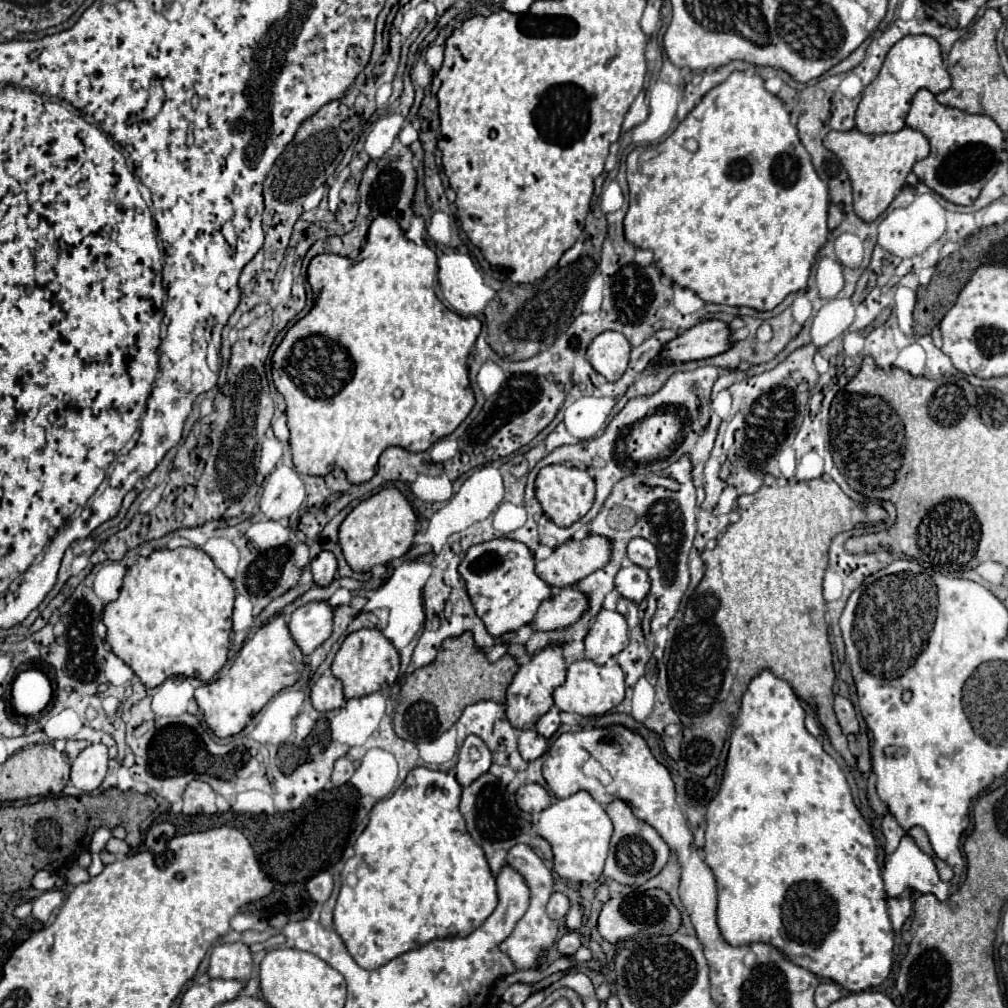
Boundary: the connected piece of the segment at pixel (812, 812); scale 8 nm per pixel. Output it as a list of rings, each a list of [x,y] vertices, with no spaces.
[[[763,670],[759,676],[755,676],[747,692],[743,694],[741,708],[737,718],[733,720],[733,730],[729,734],[729,754],[725,762],[723,780],[719,786],[719,792],[711,800],[707,808],[707,828],[705,828],[705,862],[713,870],[717,880],[717,892],[719,892],[719,908],[717,908],[717,924],[723,934],[723,938],[733,946],[743,946],[751,942],[767,942],[775,948],[779,948],[783,954],[791,958],[793,964],[807,968],[809,972],[835,980],[839,986],[843,986],[849,992],[861,992],[865,988],[879,986],[883,980],[887,980],[893,960],[893,944],[895,934],[891,930],[891,920],[887,916],[887,894],[883,888],[881,868],[877,862],[877,844],[873,834],[865,834],[865,820],[859,814],[859,810],[853,804],[853,796],[849,790],[849,784],[845,780],[843,770],[839,764],[823,750],[818,738],[811,736],[805,730],[803,724],[805,712],[803,706],[789,686],[789,682],[773,676],[769,670]]]

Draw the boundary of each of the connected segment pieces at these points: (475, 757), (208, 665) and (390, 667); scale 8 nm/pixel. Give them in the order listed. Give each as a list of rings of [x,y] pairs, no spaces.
[[[477,736],[465,738],[455,766],[455,776],[461,786],[469,786],[469,782],[477,780],[481,774],[485,774],[491,766],[491,754],[485,742]]]
[[[181,546],[181,548],[175,548],[175,550],[167,550],[167,548],[161,548],[161,550],[153,550],[147,558],[139,556],[137,562],[133,566],[127,568],[127,574],[125,574],[125,580],[123,580],[123,586],[121,586],[121,592],[119,592],[119,598],[109,602],[103,610],[103,622],[107,626],[107,644],[111,646],[111,650],[125,662],[133,668],[133,672],[139,676],[139,680],[147,686],[147,688],[153,688],[153,686],[159,686],[165,678],[169,676],[191,676],[191,678],[199,678],[203,682],[209,682],[227,662],[227,652],[229,652],[229,646],[231,646],[231,614],[233,614],[233,600],[235,600],[235,586],[233,582],[213,564],[213,560],[197,546]]]
[[[357,630],[357,632],[351,632],[341,644],[339,652],[333,658],[331,670],[333,670],[333,676],[337,676],[343,682],[343,694],[347,700],[361,698],[367,694],[381,692],[383,688],[391,686],[397,680],[399,652],[379,630]]]

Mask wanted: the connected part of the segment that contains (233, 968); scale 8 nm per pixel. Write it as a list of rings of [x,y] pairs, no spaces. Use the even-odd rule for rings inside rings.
[[[245,942],[217,944],[211,952],[209,976],[211,978],[233,978],[247,980],[253,970],[253,954]]]

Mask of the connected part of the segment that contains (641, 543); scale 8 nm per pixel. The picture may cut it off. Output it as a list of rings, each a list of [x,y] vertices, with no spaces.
[[[633,538],[627,546],[627,556],[641,568],[653,568],[657,564],[657,550],[645,538]]]

